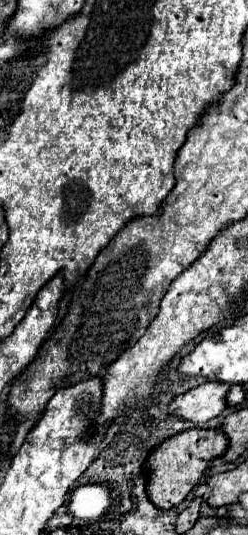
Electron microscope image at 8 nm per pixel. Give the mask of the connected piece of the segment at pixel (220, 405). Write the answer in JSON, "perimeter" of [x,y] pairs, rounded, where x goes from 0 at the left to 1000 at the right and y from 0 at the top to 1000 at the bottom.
{"perimeter":[[[835,712],[722,742],[706,742],[681,753],[681,772],[714,776],[754,787],[786,791],[827,791],[875,776],[891,776],[923,757],[915,757],[915,735],[931,720],[915,716],[859,716]]]}

